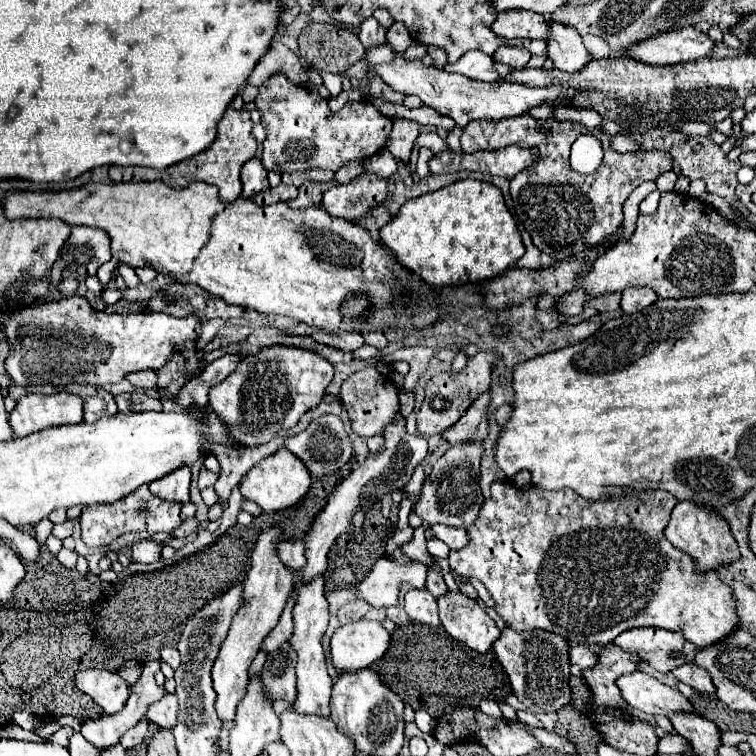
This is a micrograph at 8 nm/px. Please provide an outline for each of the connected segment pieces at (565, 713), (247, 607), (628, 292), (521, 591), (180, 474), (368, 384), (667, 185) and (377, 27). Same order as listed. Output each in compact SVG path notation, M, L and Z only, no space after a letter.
M572 705L560 709L554 731L562 737L568 737L572 743L576 743L576 751L594 751L596 753L596 745L602 743L602 737L594 733L594 727L588 721L588 717L576 713Z
M274 527L270 531L264 531L258 537L254 555L252 555L252 567L250 573L244 579L244 591L242 591L242 607L234 613L230 631L226 639L220 645L218 657L212 667L212 681L214 681L214 691L218 695L216 699L216 711L220 719L232 721L236 715L236 707L242 701L242 695L246 695L246 685L248 685L248 667L254 661L262 639L276 627L282 609L288 603L288 595L294 587L292 573L286 569L286 565L278 559L276 555L276 545L278 545L280 531Z
M628 287L622 291L622 309L626 313L638 313L652 303L656 303L660 297L650 287Z
M510 479L492 483L492 497L482 505L482 511L478 519L468 527L470 529L470 543L462 551L450 551L450 569L456 579L478 579L484 583L484 587L490 591L490 595L496 599L496 613L506 621L508 627L514 631L532 631L542 629L556 635L562 635L570 645L606 645L612 643L622 631L634 629L634 627L662 627L670 631L682 633L688 641L692 641L698 649L706 649L714 643L720 643L728 635L732 635L740 627L740 617L736 613L736 599L732 595L732 587L722 583L718 579L716 571L696 571L694 559L686 555L684 551L672 547L672 543L664 535L664 527L670 519L670 513L678 499L668 491L642 491L642 493L630 493L620 499L602 499L598 503L590 503L588 499L582 499L572 489L560 489L560 491L542 491L540 487L530 485L528 489L516 489Z
M180 467L180 471L172 471L170 475L166 475L166 479L156 479L154 483L150 483L152 495L166 499L166 501L174 501L174 503L190 501L188 487L190 487L190 469L188 467Z
M362 369L350 375L340 389L340 397L344 401L344 407L352 421L352 433L360 437L372 437L382 435L382 427L394 419L394 415L400 411L398 405L398 387L390 381L390 377L378 373L378 369Z
M670 171L670 173L662 175L662 179L656 181L656 191L660 191L660 193L670 193L670 191L674 191L675 183L676 173Z
M370 17L360 25L358 39L364 47L372 47L374 43L386 43L386 29L374 17Z

